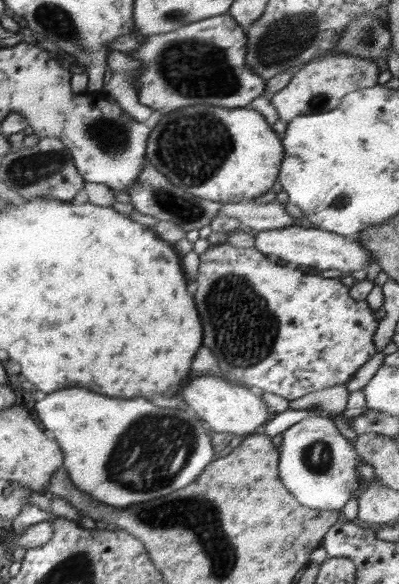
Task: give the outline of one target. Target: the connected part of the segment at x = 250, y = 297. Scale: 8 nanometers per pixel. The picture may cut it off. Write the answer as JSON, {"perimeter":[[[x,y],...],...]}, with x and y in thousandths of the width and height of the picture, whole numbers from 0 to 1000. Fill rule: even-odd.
{"perimeter":[[[574,416],[529,420],[511,435],[499,437],[499,443],[496,469],[486,479],[494,485],[486,517],[511,565],[511,592],[526,596],[541,611],[549,627],[544,640],[576,656],[607,654],[622,664],[642,663],[657,666],[662,673],[692,675],[722,687],[742,685],[797,668],[867,658],[942,606],[935,579],[950,550],[937,543],[935,531],[922,526],[917,514],[895,515],[875,505],[875,491],[857,485],[855,476],[762,469],[752,459],[677,443],[639,425],[591,425]]]}

